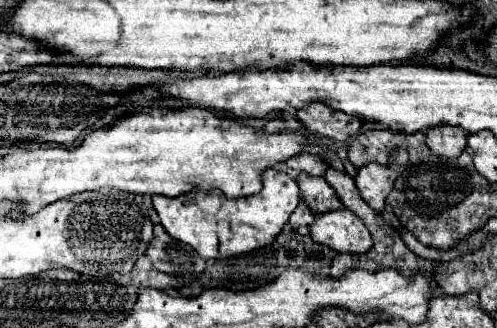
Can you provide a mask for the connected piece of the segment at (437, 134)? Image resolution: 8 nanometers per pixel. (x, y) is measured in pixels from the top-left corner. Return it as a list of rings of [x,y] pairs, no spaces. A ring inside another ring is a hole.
[[[435,126],[425,132],[427,146],[441,158],[457,158],[467,148],[467,134],[459,126]]]

